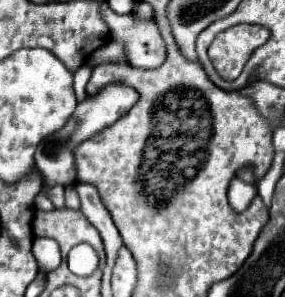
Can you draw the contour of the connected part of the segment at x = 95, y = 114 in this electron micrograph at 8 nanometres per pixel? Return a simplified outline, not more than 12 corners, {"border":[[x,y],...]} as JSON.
{"border":[[109,84],[77,104],[69,122],[37,146],[45,190],[75,182],[73,148],[119,120],[137,92]]}

